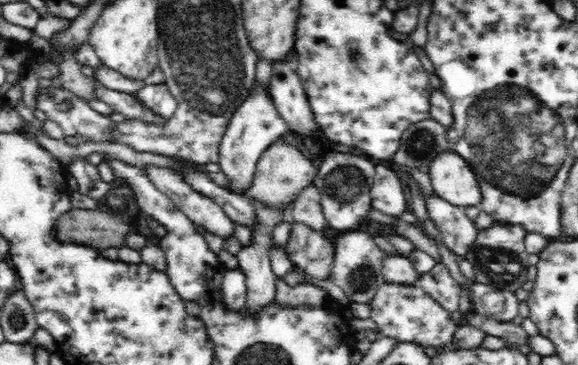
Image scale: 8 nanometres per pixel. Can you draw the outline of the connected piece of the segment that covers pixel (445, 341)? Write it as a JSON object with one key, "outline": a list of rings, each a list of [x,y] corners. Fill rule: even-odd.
{"outline":[[[386,282],[377,290],[370,301],[370,317],[375,321],[381,336],[395,338],[399,342],[415,342],[437,349],[446,348],[453,339],[459,323],[453,320],[451,312],[431,298],[425,290],[415,285],[401,285]]]}

